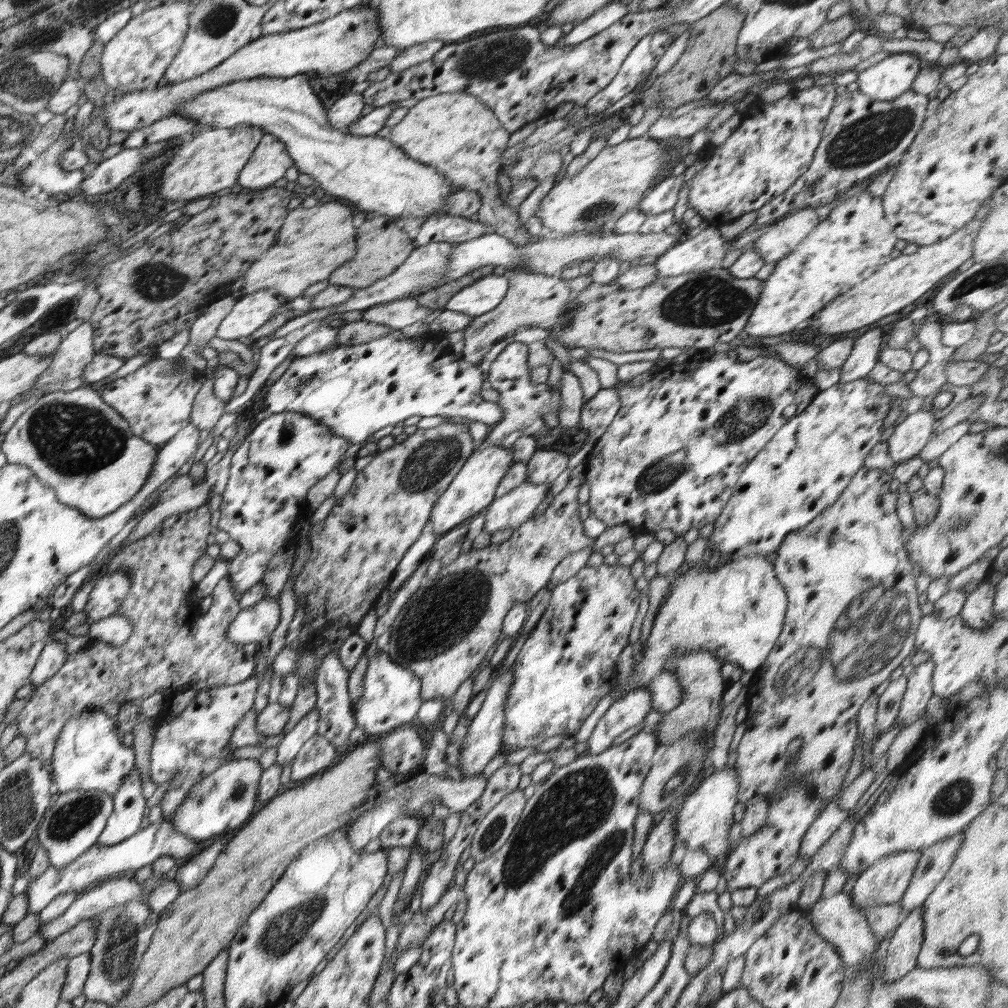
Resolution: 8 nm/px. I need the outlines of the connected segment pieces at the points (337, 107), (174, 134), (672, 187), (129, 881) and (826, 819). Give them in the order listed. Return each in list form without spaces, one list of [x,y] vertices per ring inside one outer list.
[[[350,92],[337,99],[327,110],[327,119],[332,128],[344,131],[362,115],[365,102],[362,92]]]
[[[170,115],[162,118],[138,130],[129,131],[125,142],[122,142],[122,148],[128,149],[140,148],[145,144],[154,144],[160,140],[180,137],[187,139],[190,137],[194,126],[197,122],[194,119],[180,115]]]
[[[682,174],[678,177],[665,175],[651,187],[636,208],[648,215],[656,215],[673,209],[678,200],[682,182],[684,182]]]
[[[132,874],[123,878],[102,880],[92,890],[78,893],[61,916],[48,923],[42,922],[37,933],[49,943],[76,926],[81,920],[90,919],[99,912],[124,904],[130,899],[140,901],[140,896],[142,896],[142,887]]]
[[[830,800],[802,838],[798,857],[808,859],[818,853],[849,815],[850,812],[840,810],[836,800]]]

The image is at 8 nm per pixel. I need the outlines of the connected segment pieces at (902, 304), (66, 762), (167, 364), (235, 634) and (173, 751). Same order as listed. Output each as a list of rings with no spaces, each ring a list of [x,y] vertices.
[[[972,219],[969,224],[958,229],[948,238],[930,246],[919,246],[917,252],[910,256],[896,253],[890,262],[878,269],[878,272],[870,276],[870,279],[852,286],[850,291],[826,304],[825,308],[815,313],[802,326],[807,326],[808,330],[813,328],[816,334],[839,335],[858,330],[884,317],[895,319],[899,311],[914,303],[923,294],[926,295],[926,292],[934,288],[935,284],[959,270],[964,262],[972,258],[974,238],[978,236],[984,219]]]
[[[102,709],[80,712],[70,718],[58,739],[52,759],[54,787],[59,794],[82,789],[100,790],[113,796],[120,790],[124,778],[135,768],[135,755],[133,747],[121,744],[115,726],[116,721]]]
[[[154,357],[152,363],[142,366],[125,378],[118,378],[104,386],[100,393],[106,404],[114,407],[129,421],[130,428],[142,440],[161,446],[178,431],[190,424],[191,406],[200,387],[203,371],[190,375],[182,371],[182,364],[168,358]]]
[[[262,599],[250,608],[240,609],[227,628],[227,639],[238,644],[264,644],[280,622],[279,600]]]
[[[252,676],[238,684],[200,689],[183,712],[167,717],[156,725],[150,752],[150,778],[154,783],[170,782],[168,791],[159,803],[162,820],[171,820],[194,785],[202,783],[233,759],[230,737],[242,717],[252,709],[258,684],[259,680]]]

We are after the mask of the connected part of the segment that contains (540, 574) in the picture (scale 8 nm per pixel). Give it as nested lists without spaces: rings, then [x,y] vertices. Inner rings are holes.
[[[586,461],[573,468],[568,484],[554,497],[542,516],[523,522],[513,529],[508,540],[494,544],[494,548],[488,545],[480,550],[460,553],[454,562],[443,566],[434,578],[425,578],[420,588],[408,599],[392,623],[386,653],[394,664],[419,676],[422,700],[444,698],[448,701],[452,698],[458,687],[485,663],[484,656],[489,656],[501,640],[503,618],[510,608],[516,603],[528,603],[534,595],[542,593],[561,560],[595,542],[594,537],[589,537],[583,531],[577,499],[580,485],[586,482],[587,469]]]

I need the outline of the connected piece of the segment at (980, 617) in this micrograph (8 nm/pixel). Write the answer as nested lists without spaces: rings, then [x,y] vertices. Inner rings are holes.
[[[982,581],[975,590],[967,594],[965,603],[958,615],[970,628],[989,627],[994,622],[994,597],[995,586]]]

